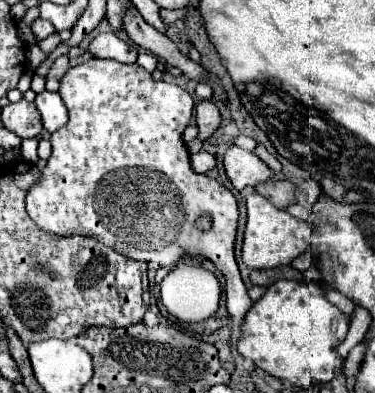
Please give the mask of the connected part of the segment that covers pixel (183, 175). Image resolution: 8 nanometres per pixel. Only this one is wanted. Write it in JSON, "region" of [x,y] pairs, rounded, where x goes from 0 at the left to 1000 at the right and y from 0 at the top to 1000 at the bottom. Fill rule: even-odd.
{"region":[[[235,153],[181,173],[160,214],[160,244],[187,285],[176,321],[133,346],[139,397],[112,433],[112,458],[80,473],[69,494],[69,534],[101,580],[187,601],[251,601],[315,646],[352,662],[464,677],[491,644],[544,651],[592,687],[603,707],[603,779],[635,824],[672,779],[640,687],[624,656],[624,611],[635,580],[635,514],[624,494],[549,443],[523,443],[507,422],[507,392],[485,356],[485,336],[512,300],[512,244],[437,204],[411,204],[395,178],[368,163],[320,163],[304,153]],[[539,550],[565,555],[560,585],[533,585],[523,565]]]}

